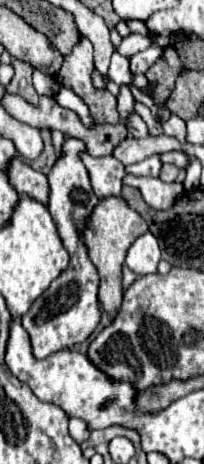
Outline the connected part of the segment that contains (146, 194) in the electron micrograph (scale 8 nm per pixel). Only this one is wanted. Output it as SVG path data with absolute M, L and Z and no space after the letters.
M126 175L124 185L126 185L126 179L128 179L130 187L140 189L144 201L156 210L169 209L185 192L183 184L176 181L174 183L164 183L160 179L150 179L150 177L146 179L146 177Z

